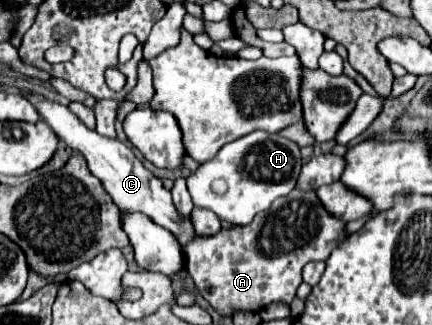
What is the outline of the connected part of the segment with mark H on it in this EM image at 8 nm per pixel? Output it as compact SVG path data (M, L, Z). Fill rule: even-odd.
M255 130L237 138L235 142L225 144L221 152L201 164L197 172L187 178L187 188L191 192L193 204L213 210L221 220L229 224L249 224L259 212L267 210L277 198L287 196L297 186L297 176L301 172L301 148L281 134L271 134L263 130ZM217 178L225 178L229 184L227 194L219 196L211 190L211 182Z

